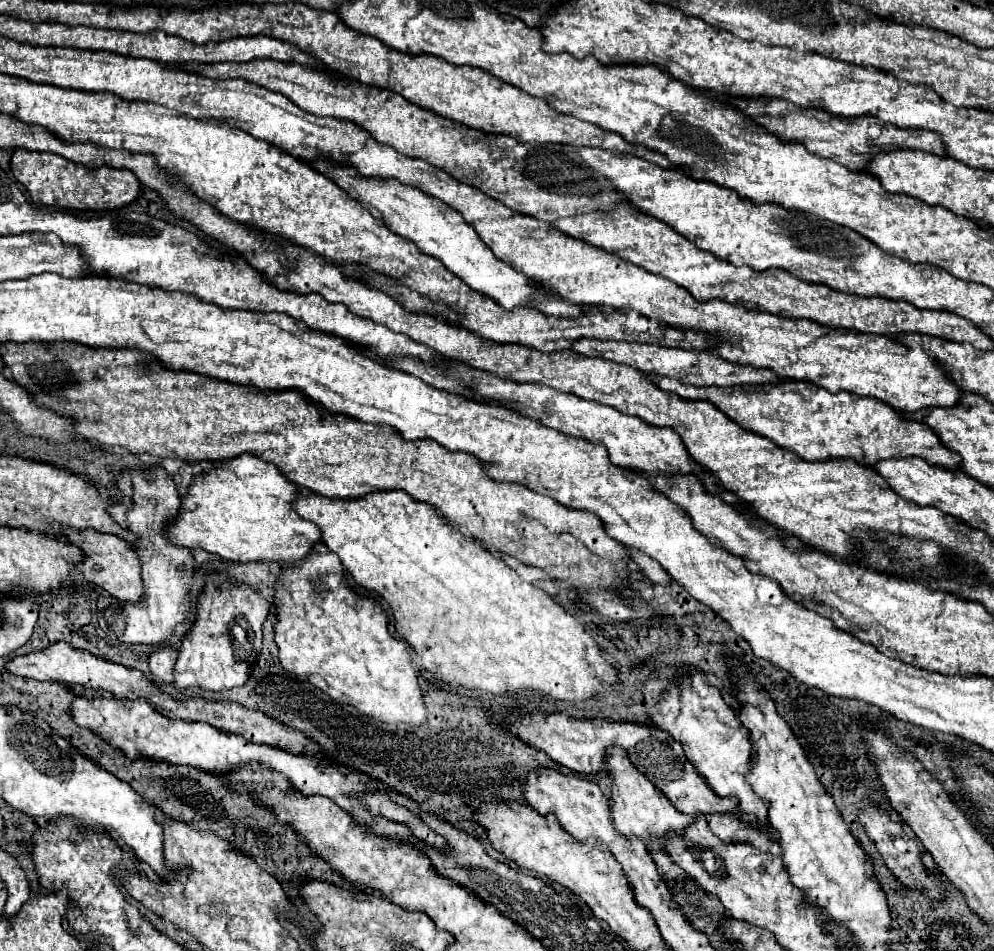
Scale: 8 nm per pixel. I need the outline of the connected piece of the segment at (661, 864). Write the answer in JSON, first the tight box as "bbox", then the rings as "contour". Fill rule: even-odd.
{"bbox":[607,746,693,878],"contour":[[[611,746],[611,750],[607,750],[607,772],[613,780],[613,786],[611,786],[611,800],[613,800],[613,808],[611,808],[611,820],[615,824],[615,828],[621,832],[621,834],[635,834],[639,836],[647,850],[651,852],[655,864],[657,864],[657,870],[659,874],[663,876],[671,876],[671,878],[679,878],[679,876],[685,876],[683,870],[679,870],[679,866],[659,848],[659,842],[653,838],[657,834],[665,836],[669,830],[683,830],[687,824],[693,822],[691,816],[679,812],[677,808],[673,808],[673,804],[667,800],[665,794],[659,794],[657,786],[651,784],[633,764],[631,760],[627,758],[627,752],[621,750],[621,746]]]}

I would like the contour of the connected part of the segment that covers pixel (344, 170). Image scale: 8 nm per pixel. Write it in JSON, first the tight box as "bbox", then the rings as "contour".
{"bbox":[311,162,573,312],"contour":[[[311,162],[311,166],[319,170],[321,174],[327,174],[327,178],[331,178],[343,190],[347,190],[351,198],[355,198],[357,202],[363,202],[363,206],[367,206],[367,210],[371,210],[375,218],[383,220],[387,228],[391,228],[395,234],[413,240],[421,252],[441,260],[449,272],[457,274],[473,290],[495,298],[505,310],[513,310],[515,306],[529,306],[529,304],[533,304],[535,308],[543,312],[545,312],[545,306],[547,308],[573,306],[565,300],[547,298],[539,294],[525,274],[513,270],[509,264],[499,260],[491,252],[491,248],[485,242],[481,242],[473,226],[469,226],[451,206],[437,200],[435,196],[429,196],[421,192],[419,188],[411,188],[407,184],[395,182],[393,178],[385,182],[377,182],[377,178],[359,178],[359,174],[351,170],[351,166],[331,166],[331,162]]]}

